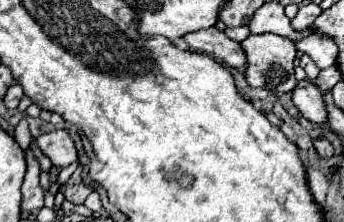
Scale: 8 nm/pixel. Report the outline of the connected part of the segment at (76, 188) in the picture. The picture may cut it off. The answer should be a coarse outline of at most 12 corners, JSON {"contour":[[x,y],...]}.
{"contour":[[82,165],[60,191],[72,203],[84,203],[94,191],[82,179]]}

